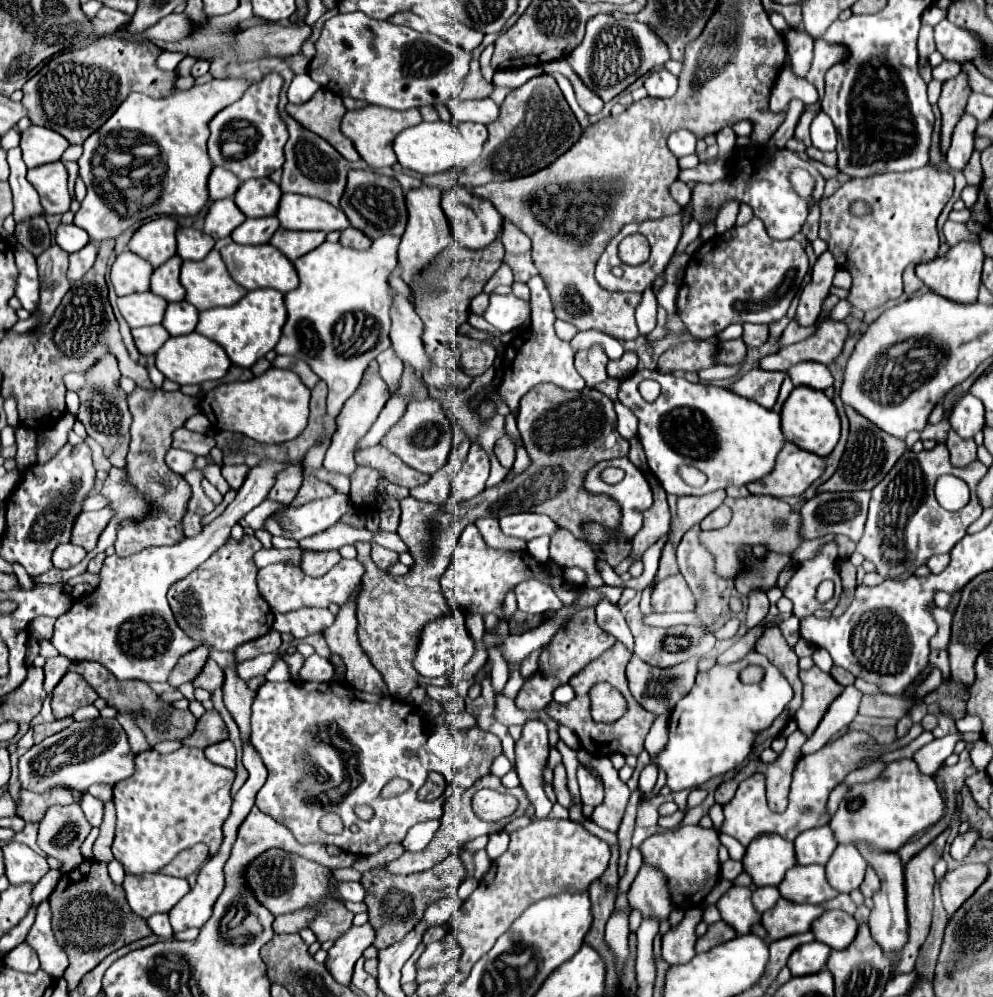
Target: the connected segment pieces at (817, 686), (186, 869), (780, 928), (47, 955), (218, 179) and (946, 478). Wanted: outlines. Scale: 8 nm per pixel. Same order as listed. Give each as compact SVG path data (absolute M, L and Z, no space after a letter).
M816 666L812 670L800 672L800 680L804 684L804 704L794 714L794 720L798 724L798 730L810 736L814 728L818 728L830 704L842 694L844 686L838 684L828 672L822 672Z
M196 844L188 850L182 850L170 864L166 864L160 872L166 876L188 878L192 872L198 872L200 866L208 860L208 848L204 844Z
M780 898L772 910L766 910L762 914L762 926L768 932L768 940L774 942L786 936L808 932L812 920L816 920L820 912L824 912L822 906L794 904Z
M44 900L38 906L38 914L36 920L24 940L40 958L40 968L52 978L52 980L60 980L64 970L68 968L68 960L66 954L62 952L62 948L58 948L54 934L52 934L52 926L50 926L50 908L48 908L48 900Z
M212 168L210 178L208 178L210 200L232 198L234 192L238 190L238 186L240 186L240 180L232 172L226 172L226 168Z
M942 475L936 482L934 492L940 506L952 512L961 510L970 500L968 485L952 475Z

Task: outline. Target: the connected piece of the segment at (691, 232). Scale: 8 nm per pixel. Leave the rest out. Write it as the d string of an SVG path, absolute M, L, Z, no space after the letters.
M694 218L691 219L689 224L684 228L682 237L680 239L680 242L674 252L674 254L681 254L682 252L685 252L686 247L694 241L696 238L698 238L700 234L700 224L698 224L698 221L694 220Z

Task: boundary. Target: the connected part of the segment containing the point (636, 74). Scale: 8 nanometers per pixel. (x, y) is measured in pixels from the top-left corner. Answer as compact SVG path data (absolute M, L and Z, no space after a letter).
M598 14L588 20L584 42L566 58L580 80L604 102L624 92L632 82L650 70L664 66L670 60L666 44L658 40L656 32L648 24L640 24L628 18L614 18L610 14Z

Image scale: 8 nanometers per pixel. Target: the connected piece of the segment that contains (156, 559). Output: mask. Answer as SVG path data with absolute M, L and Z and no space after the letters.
M262 460L250 468L232 504L228 504L222 516L202 528L202 532L194 538L180 540L172 546L152 546L128 558L118 558L115 554L106 556L98 574L100 582L88 594L88 600L82 596L64 616L56 620L52 636L54 648L72 662L100 662L118 680L142 680L148 684L166 682L178 658L202 646L202 642L186 636L186 632L176 624L166 600L168 588L174 582L186 578L194 568L210 558L212 552L226 544L232 526L266 500L276 476L290 465L302 466L303 461L277 463Z

